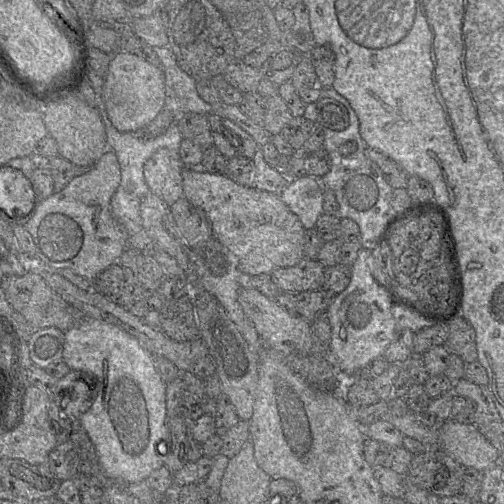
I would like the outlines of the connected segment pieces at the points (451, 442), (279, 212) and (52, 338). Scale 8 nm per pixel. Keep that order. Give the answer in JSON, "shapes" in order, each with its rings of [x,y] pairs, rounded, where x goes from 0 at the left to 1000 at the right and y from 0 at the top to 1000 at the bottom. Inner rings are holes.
{"shapes":[[[[897,831],[881,835],[869,889],[899,905],[921,929],[960,935],[988,919],[990,897],[940,841],[919,841]]],[[[367,333],[363,389],[407,423],[423,470],[464,508],[482,546],[536,544],[546,534],[577,530],[605,514],[607,454],[552,385],[472,365],[448,345]]],[[[95,649],[69,657],[56,679],[63,720],[83,732],[123,716],[129,659]]]]}

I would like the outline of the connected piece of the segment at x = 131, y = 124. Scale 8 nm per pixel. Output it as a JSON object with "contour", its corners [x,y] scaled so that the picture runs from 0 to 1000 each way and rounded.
{"contour":[[[232,101],[222,109],[214,143],[206,157],[204,200],[216,236],[236,262],[274,262],[286,256],[327,216],[327,147],[317,131],[306,131],[268,107]]]}

